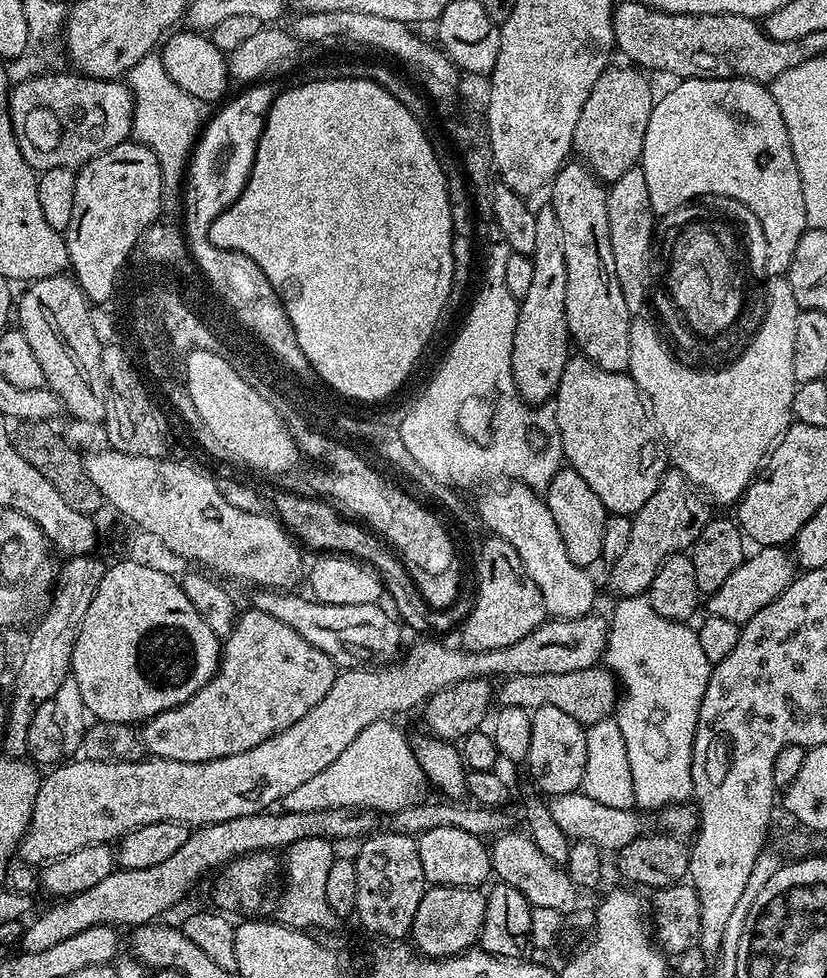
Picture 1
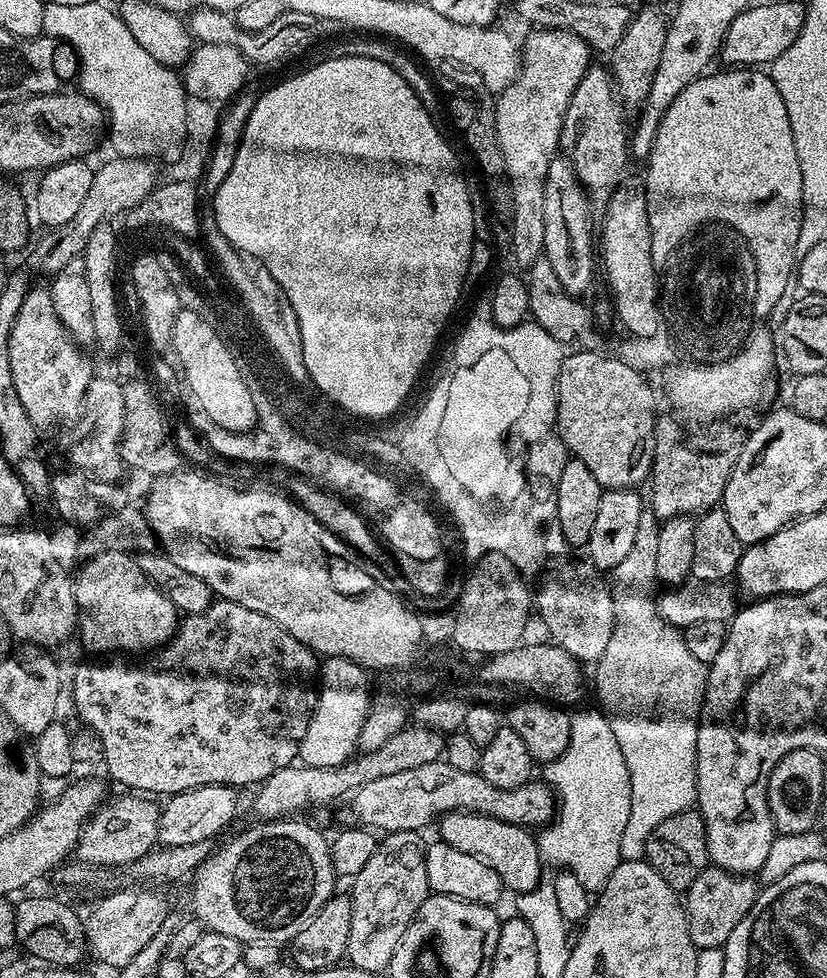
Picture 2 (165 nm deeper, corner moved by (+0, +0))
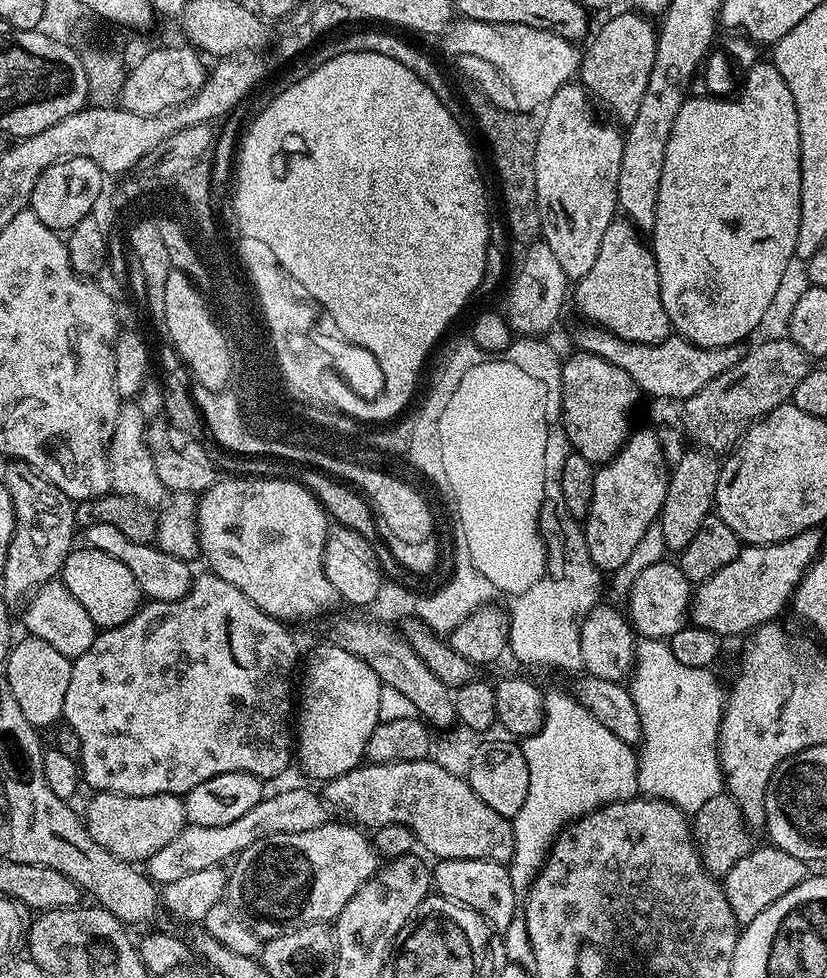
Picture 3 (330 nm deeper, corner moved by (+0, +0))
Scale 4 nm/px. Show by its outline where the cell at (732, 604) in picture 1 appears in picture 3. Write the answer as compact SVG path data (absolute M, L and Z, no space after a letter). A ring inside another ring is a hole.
M665 558L654 562L654 566L646 566L646 570L642 570L638 578L634 578L634 586L626 597L627 619L641 637L649 640L662 640L678 634L678 630L684 628L686 617L690 612L694 595L693 581L686 578L679 563L672 561L671 564L670 560Z

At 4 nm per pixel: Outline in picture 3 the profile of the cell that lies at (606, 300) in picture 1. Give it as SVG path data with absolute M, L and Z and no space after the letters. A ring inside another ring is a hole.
M635 10L627 11L610 17L597 30L596 37L594 32L587 41L588 49L583 49L578 73L579 83L597 101L605 100L620 115L619 123L624 126L634 122L638 106L642 106L642 94L646 94L646 82L650 82L650 70L654 70L658 35L657 25L649 17Z

